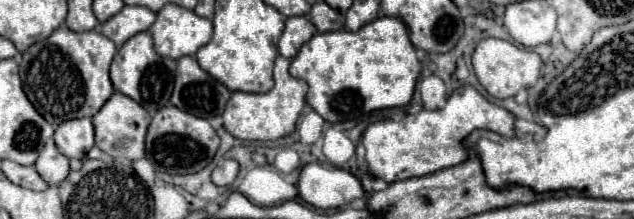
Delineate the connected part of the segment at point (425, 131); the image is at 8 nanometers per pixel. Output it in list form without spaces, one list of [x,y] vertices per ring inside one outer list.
[[[466,84],[454,90],[446,106],[440,110],[420,110],[418,114],[408,114],[398,122],[384,120],[370,124],[362,136],[368,170],[372,176],[392,184],[422,174],[432,174],[446,166],[458,166],[470,156],[464,140],[478,128],[512,138],[516,132],[516,118],[512,112],[488,102],[474,86]]]

